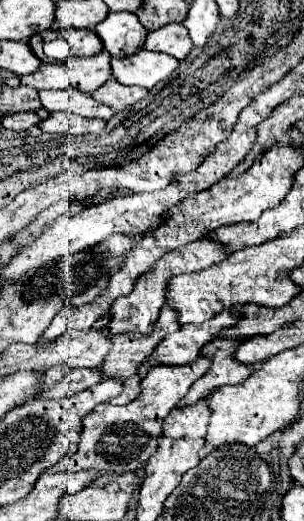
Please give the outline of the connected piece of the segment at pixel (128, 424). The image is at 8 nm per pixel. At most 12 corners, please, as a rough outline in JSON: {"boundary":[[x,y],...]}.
{"boundary":[[159,364],[137,400],[99,404],[75,454],[49,472],[127,472],[211,368]]}

